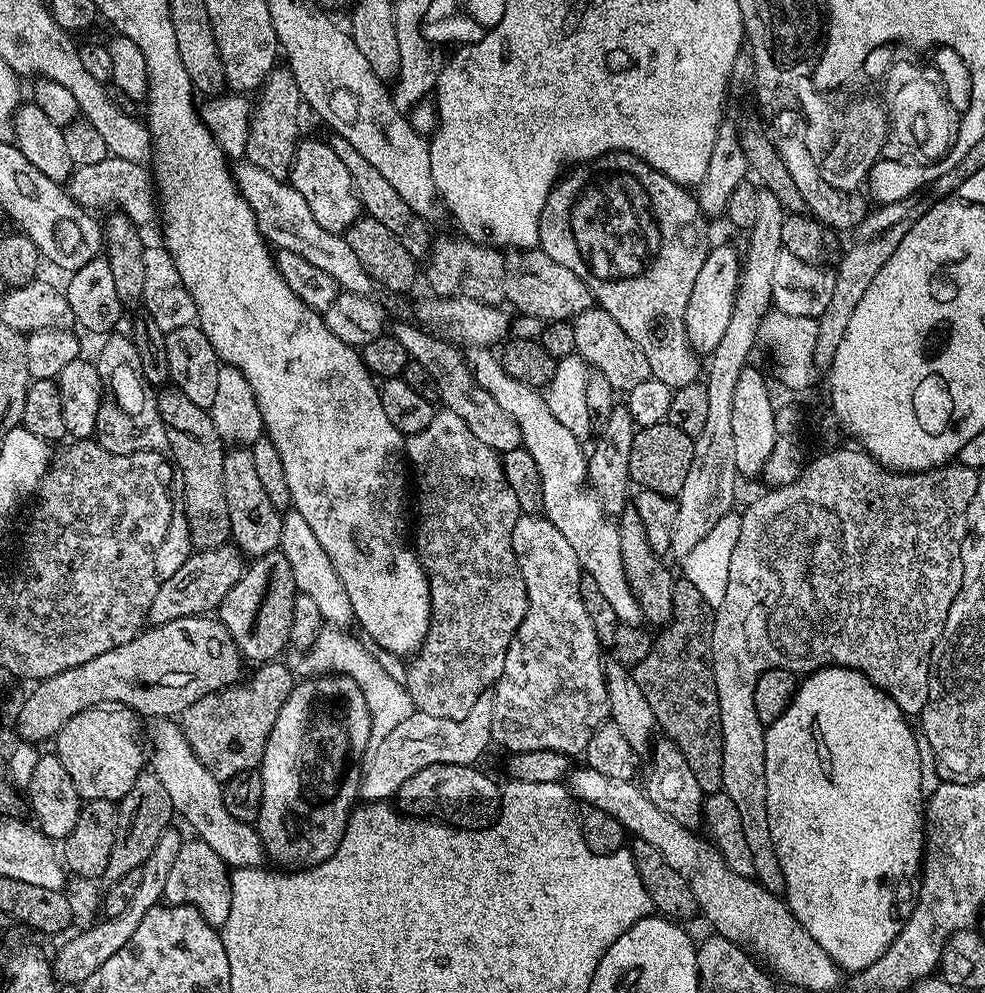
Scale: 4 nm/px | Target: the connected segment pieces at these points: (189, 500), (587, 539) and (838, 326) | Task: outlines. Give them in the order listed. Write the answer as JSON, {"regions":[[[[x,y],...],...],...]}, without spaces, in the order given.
{"regions":[[[[164,386],[156,397],[160,417],[168,430],[167,447],[172,448],[172,456],[180,467],[184,479],[183,519],[188,522],[188,533],[192,536],[193,549],[217,548],[231,537],[230,514],[226,506],[226,486],[224,485],[225,441],[221,440],[212,421],[209,409],[196,406],[175,386]]],[[[491,347],[472,348],[466,359],[474,373],[475,387],[490,397],[506,415],[520,426],[523,448],[534,458],[538,474],[542,478],[544,495],[543,515],[558,526],[558,531],[570,542],[578,558],[583,575],[598,582],[602,594],[614,606],[614,614],[625,624],[639,625],[642,620],[640,606],[626,582],[626,570],[622,566],[622,542],[616,529],[617,521],[607,515],[600,499],[588,487],[588,462],[585,449],[580,449],[581,437],[575,436],[554,414],[550,414],[548,401],[537,389],[518,382],[502,370],[499,355]]],[[[905,219],[896,222],[879,235],[857,241],[849,251],[848,249],[841,255],[835,267],[835,284],[833,297],[830,298],[829,305],[823,310],[820,317],[817,317],[818,338],[814,346],[814,365],[817,369],[827,370],[832,366],[832,359],[836,353],[838,342],[842,342],[842,336],[846,332],[847,323],[850,322],[854,309],[858,306],[859,299],[866,294],[867,287],[874,280],[881,267],[889,261],[898,248],[898,243],[909,233],[911,221]]]]}

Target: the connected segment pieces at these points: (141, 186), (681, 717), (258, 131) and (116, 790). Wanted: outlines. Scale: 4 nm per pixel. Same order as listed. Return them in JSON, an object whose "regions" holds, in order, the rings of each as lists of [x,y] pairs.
{"regions":[[[[108,155],[102,162],[94,162],[94,166],[82,166],[73,171],[66,184],[66,191],[73,200],[80,201],[83,208],[97,210],[96,208],[108,208],[111,204],[117,204],[119,211],[127,216],[133,224],[145,226],[152,219],[157,219],[157,193],[154,191],[150,172],[143,163],[124,161],[113,155]]],[[[683,578],[676,580],[672,602],[672,621],[659,629],[652,653],[635,664],[631,674],[638,682],[638,690],[646,694],[650,710],[654,710],[659,731],[682,750],[682,758],[694,770],[698,786],[705,794],[711,794],[721,791],[722,782],[722,730],[710,663],[714,610],[699,590]]],[[[286,66],[274,68],[260,88],[260,100],[253,109],[251,126],[244,146],[245,159],[266,170],[276,179],[285,181],[293,166],[296,145],[300,141],[300,108],[302,101],[293,74]]],[[[99,704],[93,708],[82,710],[74,714],[60,727],[54,737],[54,755],[60,759],[62,766],[66,766],[66,774],[74,781],[81,801],[85,800],[111,800],[119,802],[134,786],[140,772],[146,768],[146,748],[140,745],[140,736],[136,733],[137,713],[130,708],[123,708],[120,704]]]]}

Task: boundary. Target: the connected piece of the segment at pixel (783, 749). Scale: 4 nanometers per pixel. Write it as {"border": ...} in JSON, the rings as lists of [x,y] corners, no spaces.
{"border":[[[819,668],[816,672],[809,672],[799,681],[796,693],[792,696],[791,704],[786,706],[786,710],[773,724],[767,725],[764,729],[764,741],[766,742],[766,814],[770,818],[770,834],[774,838],[774,850],[778,854],[778,862],[782,866],[782,874],[786,878],[786,886],[783,895],[786,897],[788,909],[794,914],[794,918],[798,918],[798,922],[802,922],[802,926],[806,926],[806,930],[810,930],[810,938],[814,938],[814,942],[818,942],[818,946],[822,946],[822,950],[826,950],[826,954],[830,954],[830,958],[834,958],[834,962],[839,964],[841,969],[848,968],[853,974],[859,974],[864,969],[869,968],[873,960],[882,958],[884,951],[890,946],[890,942],[894,942],[894,938],[902,930],[902,926],[912,916],[912,908],[916,905],[916,889],[918,887],[918,877],[922,867],[922,853],[924,851],[924,806],[926,797],[922,790],[922,770],[918,766],[918,736],[910,725],[909,717],[894,702],[894,698],[890,698],[878,686],[874,686],[874,682],[870,682],[870,678],[866,678],[858,670],[853,668]]]}

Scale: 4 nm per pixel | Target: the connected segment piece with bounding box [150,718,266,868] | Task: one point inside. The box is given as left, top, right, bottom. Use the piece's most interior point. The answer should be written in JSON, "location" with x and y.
{"location":[196,795]}

